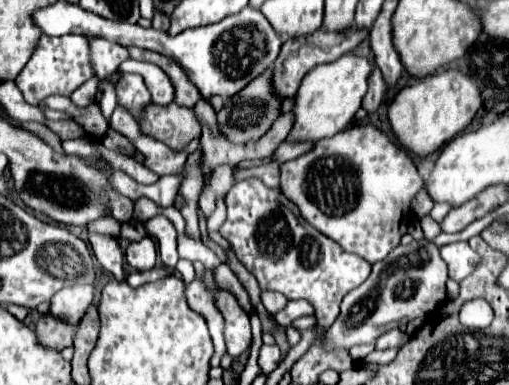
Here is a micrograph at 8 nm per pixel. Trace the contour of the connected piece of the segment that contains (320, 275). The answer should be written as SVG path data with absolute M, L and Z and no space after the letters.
M259 177L237 181L227 193L225 205L227 221L219 233L233 245L237 259L257 277L259 287L279 291L287 299L309 301L315 307L319 327L335 323L343 295L369 277L371 265L311 227L279 187L267 187Z

